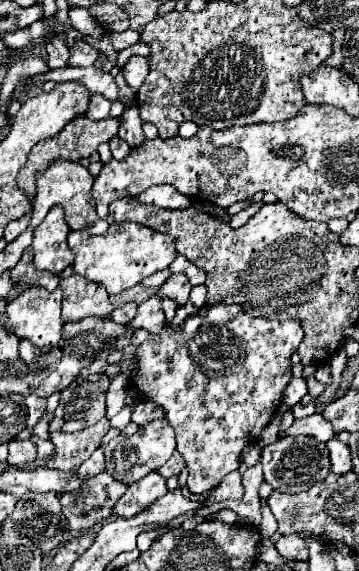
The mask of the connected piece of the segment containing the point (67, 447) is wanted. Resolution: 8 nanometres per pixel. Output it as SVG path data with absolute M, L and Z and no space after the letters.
M103 418L93 426L87 426L81 432L65 434L61 430L51 432L51 442L55 446L53 456L37 457L35 462L21 465L24 470L33 468L57 468L73 472L77 466L81 466L101 444L101 438L109 430L109 420Z

